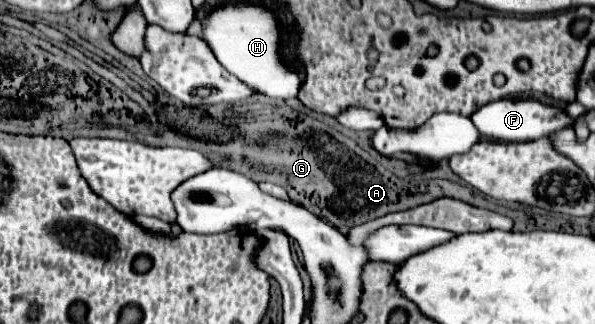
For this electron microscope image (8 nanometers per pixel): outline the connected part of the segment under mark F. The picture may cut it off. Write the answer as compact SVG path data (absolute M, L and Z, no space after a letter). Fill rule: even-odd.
M501 98L495 102L489 102L481 106L477 112L471 114L471 122L479 130L483 138L489 140L503 140L503 142L529 142L543 136L551 136L553 132L573 128L577 118L571 118L565 110L559 110L555 106L547 106L539 100L511 100Z

